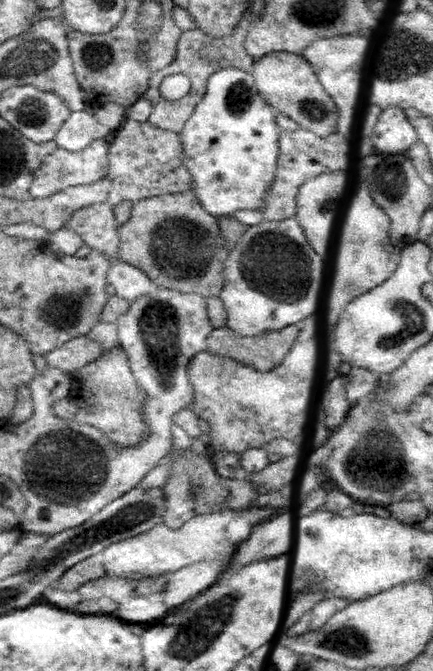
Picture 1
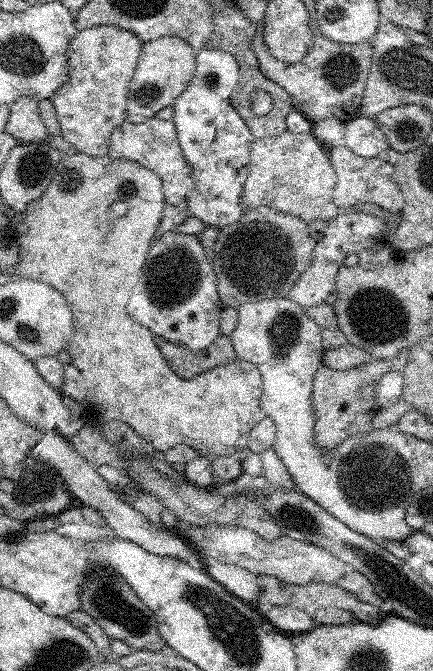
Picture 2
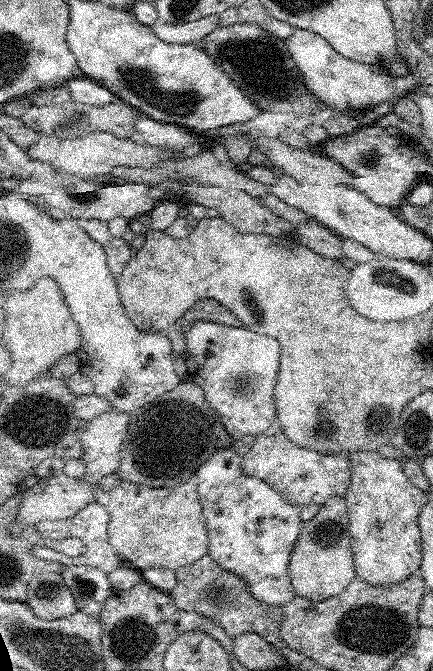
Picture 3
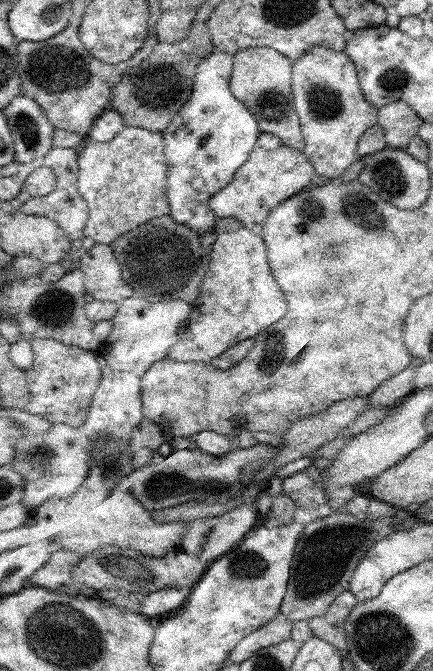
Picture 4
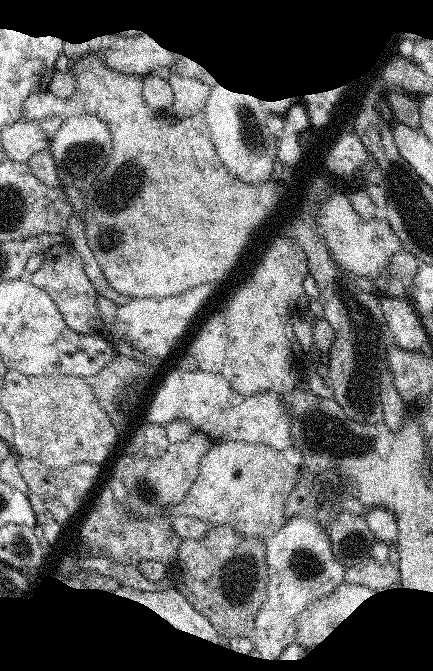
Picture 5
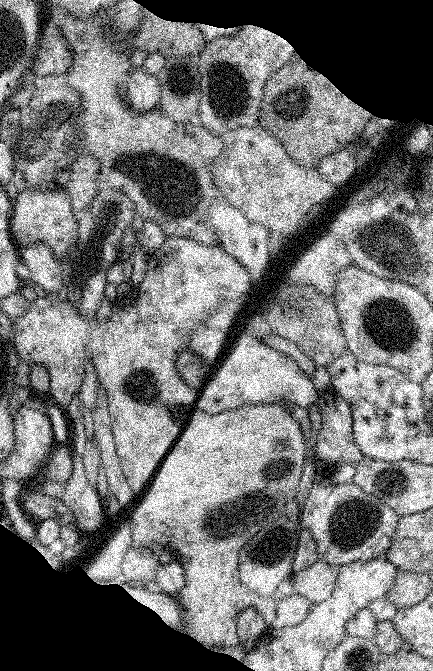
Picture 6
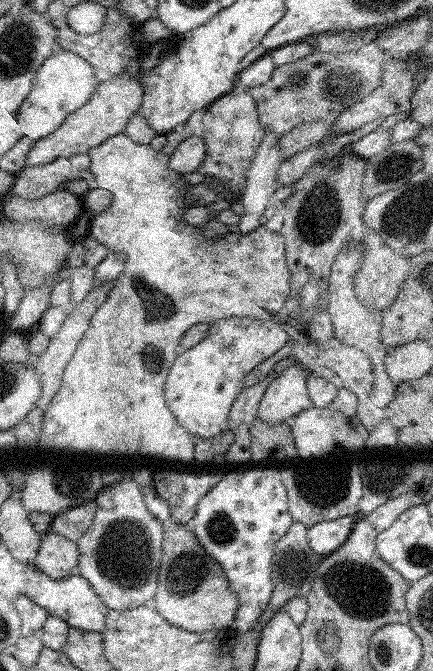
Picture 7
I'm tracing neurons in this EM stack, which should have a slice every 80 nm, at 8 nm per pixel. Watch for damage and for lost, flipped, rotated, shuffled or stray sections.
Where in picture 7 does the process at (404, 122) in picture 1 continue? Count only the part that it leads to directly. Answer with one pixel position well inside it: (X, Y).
(56, 555)

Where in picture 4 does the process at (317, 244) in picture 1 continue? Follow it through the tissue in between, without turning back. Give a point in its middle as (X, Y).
(343, 342)

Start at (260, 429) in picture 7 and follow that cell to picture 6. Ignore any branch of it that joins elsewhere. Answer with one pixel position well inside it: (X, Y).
(307, 319)

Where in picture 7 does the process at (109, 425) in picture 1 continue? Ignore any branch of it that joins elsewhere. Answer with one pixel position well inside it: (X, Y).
(351, 321)

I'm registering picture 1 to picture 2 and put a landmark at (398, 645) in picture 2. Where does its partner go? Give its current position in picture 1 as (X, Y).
(36, 635)

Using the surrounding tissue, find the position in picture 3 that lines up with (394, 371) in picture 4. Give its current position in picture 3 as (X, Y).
(339, 261)

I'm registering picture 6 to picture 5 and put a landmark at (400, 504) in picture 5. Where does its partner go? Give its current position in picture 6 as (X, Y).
(112, 95)

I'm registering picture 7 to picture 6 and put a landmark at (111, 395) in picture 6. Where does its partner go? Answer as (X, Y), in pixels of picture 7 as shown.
(129, 287)

